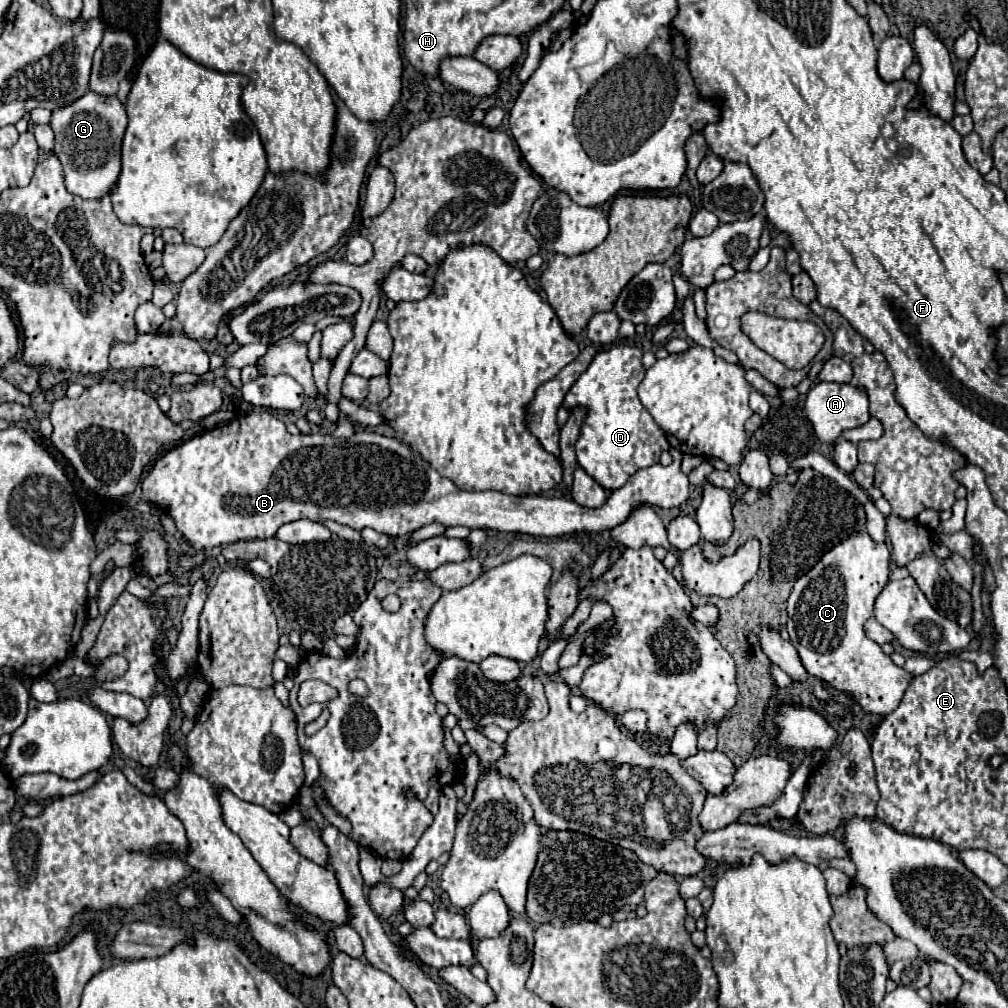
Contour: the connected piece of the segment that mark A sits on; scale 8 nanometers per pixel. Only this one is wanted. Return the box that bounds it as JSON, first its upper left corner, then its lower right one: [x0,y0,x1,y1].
[806,382,868,444]

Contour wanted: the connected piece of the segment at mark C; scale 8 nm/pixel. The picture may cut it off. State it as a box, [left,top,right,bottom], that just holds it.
[786,532,912,716]

